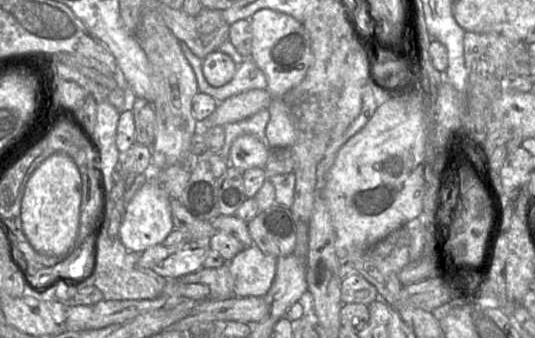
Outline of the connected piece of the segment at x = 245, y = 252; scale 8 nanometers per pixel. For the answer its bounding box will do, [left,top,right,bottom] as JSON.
[229,245,276,298]

